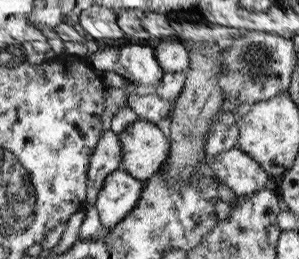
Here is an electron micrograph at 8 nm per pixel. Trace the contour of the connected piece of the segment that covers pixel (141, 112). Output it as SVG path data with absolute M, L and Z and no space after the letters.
M142 89L139 92L126 92L128 106L138 115L139 119L153 122L154 124L161 119L169 117L168 113L172 113L175 108L174 101L163 99L156 93L146 93Z

